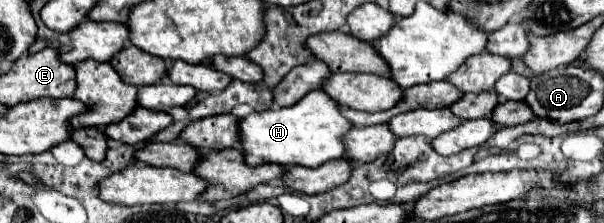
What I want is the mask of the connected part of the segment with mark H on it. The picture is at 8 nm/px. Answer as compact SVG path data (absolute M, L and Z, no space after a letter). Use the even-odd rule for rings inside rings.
M313 90L291 108L271 108L253 112L241 120L241 148L251 166L265 162L319 162L299 166L321 166L345 156L345 136L353 124L341 114L341 106L323 90Z

